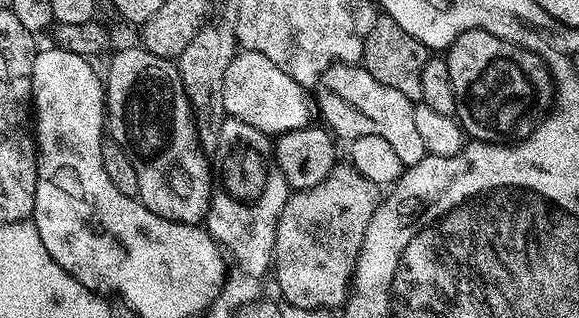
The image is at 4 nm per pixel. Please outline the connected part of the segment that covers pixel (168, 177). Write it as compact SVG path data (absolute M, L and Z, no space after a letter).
M142 47L136 49L123 49L112 52L107 65L107 77L105 73L105 125L109 130L110 140L121 143L121 147L125 147L125 151L131 155L133 159L133 167L137 167L137 187L139 188L138 200L149 211L153 211L158 217L164 217L170 221L180 221L182 225L199 225L206 218L207 207L211 204L211 191L213 188L212 170L207 170L207 161L203 158L203 153L199 150L199 141L195 138L197 128L195 119L192 114L191 104L187 100L186 91L183 89L182 77L179 74L179 66L174 60L166 57L158 57L153 55L149 50Z

